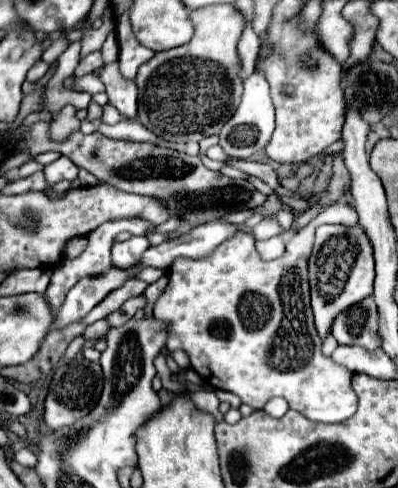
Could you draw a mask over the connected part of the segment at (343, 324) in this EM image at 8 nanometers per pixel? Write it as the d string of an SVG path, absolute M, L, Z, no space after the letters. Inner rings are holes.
M373 296L363 298L359 304L343 310L331 326L331 334L339 344L363 346L367 350L377 350L381 346L377 306Z

